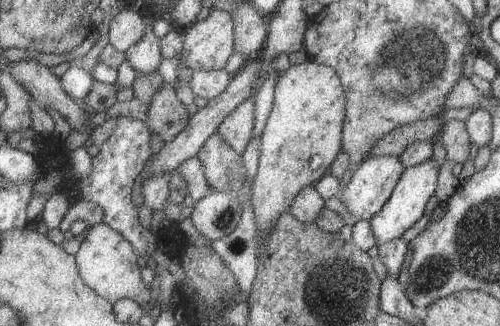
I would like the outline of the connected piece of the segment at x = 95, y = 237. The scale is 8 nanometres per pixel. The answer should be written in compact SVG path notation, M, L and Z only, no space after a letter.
M102 222L91 225L75 256L84 284L97 295L109 300L111 306L120 299L135 300L144 308L150 304L153 298L152 288L142 281L141 268L137 263L138 254L134 246L108 224Z

